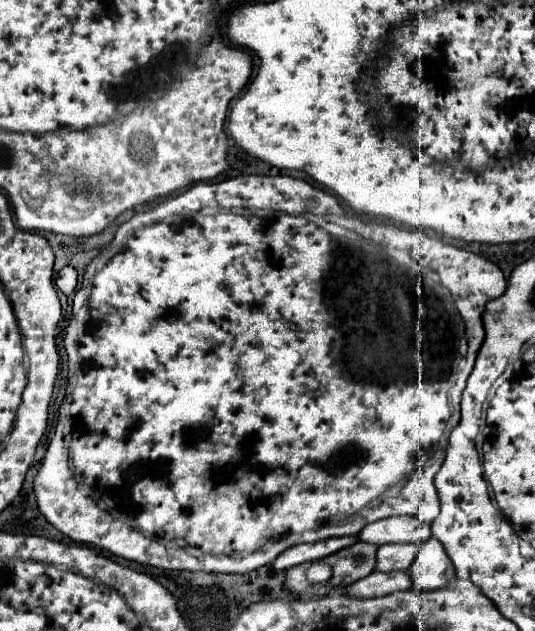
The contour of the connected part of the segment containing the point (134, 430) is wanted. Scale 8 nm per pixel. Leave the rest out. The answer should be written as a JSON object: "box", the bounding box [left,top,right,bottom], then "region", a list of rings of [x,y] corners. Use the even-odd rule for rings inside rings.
{"box":[35,175,507,574],"region":[[[241,175],[219,183],[197,182],[181,195],[157,205],[151,211],[137,213],[133,219],[123,223],[113,239],[115,247],[111,241],[99,253],[99,257],[95,257],[93,263],[87,266],[85,281],[89,281],[91,285],[89,317],[85,321],[83,333],[75,339],[75,351],[73,351],[73,327],[67,329],[65,349],[69,355],[71,389],[67,393],[67,401],[61,405],[55,437],[49,443],[43,467],[35,477],[35,495],[39,511],[55,529],[71,537],[75,543],[105,549],[117,557],[159,569],[244,574],[271,564],[287,547],[293,547],[297,543],[315,543],[329,537],[357,535],[365,525],[377,519],[393,515],[415,515],[431,523],[437,517],[439,495],[435,491],[433,477],[443,463],[451,431],[460,421],[462,392],[485,337],[481,323],[485,303],[505,293],[507,287],[505,277],[495,263],[455,245],[447,244],[441,237],[433,237],[431,233],[437,233],[433,229],[417,229],[389,219],[353,215],[345,199],[335,195],[329,187],[318,184],[309,185],[303,179],[283,175],[277,177]],[[203,207],[217,209],[217,215],[205,217],[199,215]],[[331,207],[343,207],[347,211],[347,227],[343,225],[343,219],[339,219],[341,223],[333,223],[321,217],[331,215]],[[359,229],[367,229],[367,239],[361,237]],[[393,259],[413,269],[413,277],[397,277],[397,269],[401,269],[401,265],[393,265]],[[449,291],[453,293],[457,309],[453,307]],[[342,348],[345,361],[351,361],[347,365],[353,365],[353,375],[347,371],[342,361]],[[458,350],[465,350],[466,354],[462,356]]]}

